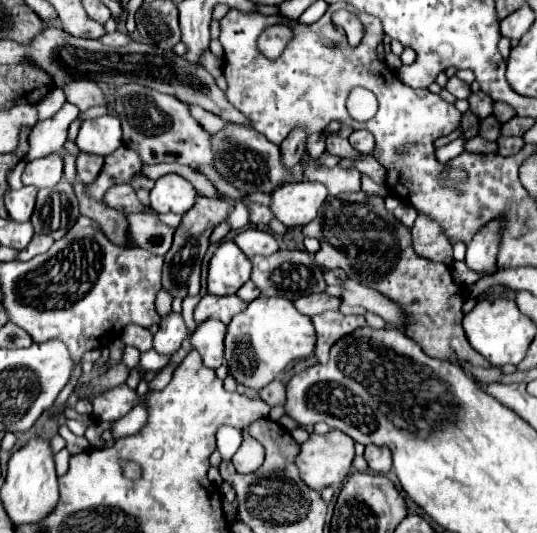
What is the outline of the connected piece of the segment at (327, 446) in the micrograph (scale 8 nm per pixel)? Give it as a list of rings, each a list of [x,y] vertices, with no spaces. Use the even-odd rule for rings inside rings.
[[[330,430],[324,436],[310,434],[310,438],[304,444],[300,444],[296,466],[300,470],[300,478],[304,480],[304,484],[316,492],[322,492],[322,488],[338,486],[340,482],[344,482],[344,478],[350,472],[352,458],[354,458],[354,440],[340,430]]]

